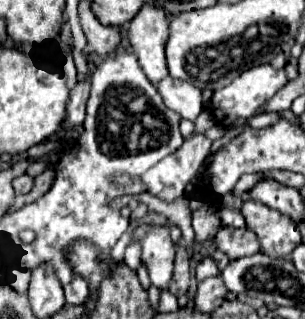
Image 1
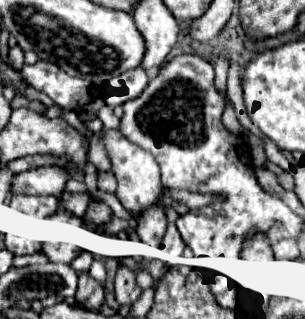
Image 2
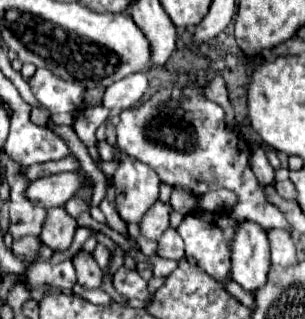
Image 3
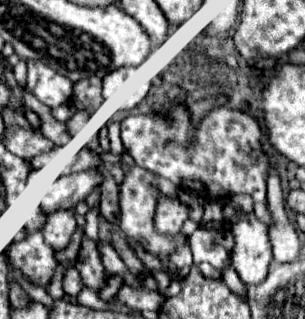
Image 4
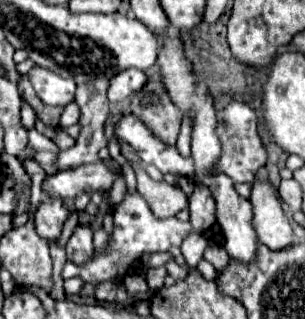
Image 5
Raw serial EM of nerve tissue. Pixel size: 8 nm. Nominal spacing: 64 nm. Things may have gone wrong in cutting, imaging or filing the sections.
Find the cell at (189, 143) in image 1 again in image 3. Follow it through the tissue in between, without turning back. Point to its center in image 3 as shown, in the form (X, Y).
(137, 185)

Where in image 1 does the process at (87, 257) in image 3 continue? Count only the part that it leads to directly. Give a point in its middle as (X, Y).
(210, 293)

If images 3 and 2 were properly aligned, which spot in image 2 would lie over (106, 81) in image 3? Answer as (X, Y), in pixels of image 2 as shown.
(107, 74)

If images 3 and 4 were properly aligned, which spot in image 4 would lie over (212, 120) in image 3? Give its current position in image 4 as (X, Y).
(219, 126)

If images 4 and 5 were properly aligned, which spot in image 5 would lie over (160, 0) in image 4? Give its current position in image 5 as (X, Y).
(166, 6)

